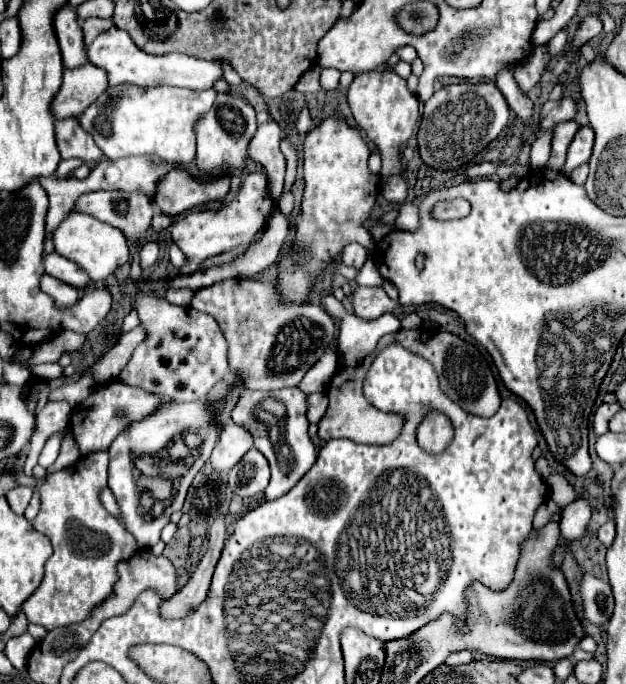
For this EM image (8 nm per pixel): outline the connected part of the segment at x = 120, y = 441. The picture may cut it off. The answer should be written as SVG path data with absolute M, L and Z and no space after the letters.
M200 399L200 401L190 401L190 403L176 403L176 401L168 401L168 403L162 403L152 415L144 417L142 421L136 421L132 425L128 425L124 431L120 431L120 435L112 441L110 445L110 469L108 469L108 487L112 489L112 493L116 495L118 503L120 503L120 509L122 509L122 521L126 525L126 529L136 537L138 541L138 547L140 549L150 549L152 545L156 545L160 541L160 531L162 527L170 521L170 515L174 511L180 511L182 509L182 503L186 499L186 491L194 479L194 475L200 471L200 467L204 465L204 461L208 459L208 451L202 451L200 459L196 459L196 463L190 467L190 471L182 477L180 481L180 491L174 495L172 499L172 505L168 509L164 509L164 513L160 517L144 517L140 513L140 493L136 489L136 483L134 483L134 477L132 477L132 465L134 465L134 457L136 453L156 453L160 451L162 447L166 447L166 443L170 443L174 437L178 435L184 435L186 431L204 431L206 433L206 425L208 421L216 423L214 419L214 411L208 409L210 405Z

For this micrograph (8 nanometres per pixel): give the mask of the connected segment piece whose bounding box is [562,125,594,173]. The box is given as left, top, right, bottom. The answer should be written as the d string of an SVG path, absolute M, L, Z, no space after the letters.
M582 125L578 129L578 133L574 135L574 141L570 143L568 149L568 159L566 165L562 169L562 173L570 173L574 167L588 163L588 157L592 155L592 141L594 141L594 133L590 125Z

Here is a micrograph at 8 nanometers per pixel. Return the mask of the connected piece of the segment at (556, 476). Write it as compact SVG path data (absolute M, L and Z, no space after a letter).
M552 473L552 475L548 475L546 483L548 483L548 487L550 487L550 499L552 499L558 507L562 507L562 509L580 497L580 491L574 489L562 473Z

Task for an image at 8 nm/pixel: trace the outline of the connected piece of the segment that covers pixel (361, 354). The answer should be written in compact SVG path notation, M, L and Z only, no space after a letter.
M331 293L322 294L322 304L331 316L342 319L338 335L338 363L342 367L356 367L376 349L380 337L396 333L400 329L400 321L392 313L364 321L347 313L342 303Z

